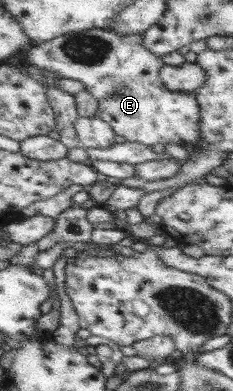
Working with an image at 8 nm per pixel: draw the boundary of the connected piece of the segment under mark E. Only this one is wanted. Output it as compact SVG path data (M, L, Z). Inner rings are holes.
M92 28L87 31L68 33L54 40L39 43L19 55L22 65L32 65L66 79L77 79L86 85L87 90L99 101L96 116L109 123L114 131L126 141L144 143L150 147L158 143L191 143L194 148L203 141L200 122L201 105L193 92L177 92L167 88L160 72L165 68L162 59L144 46L144 35L120 35L116 32Z

